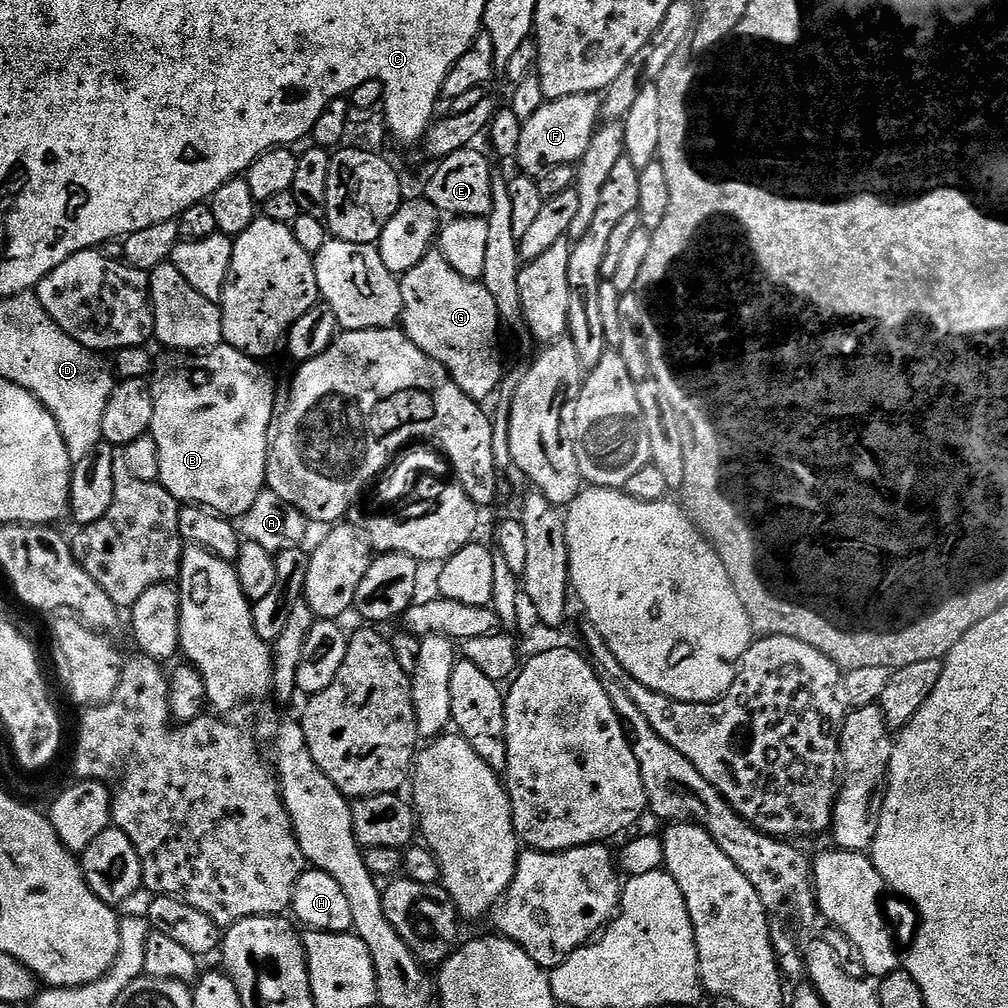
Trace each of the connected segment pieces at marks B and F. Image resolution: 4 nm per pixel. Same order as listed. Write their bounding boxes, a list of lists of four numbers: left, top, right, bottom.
[[150,343,278,518],[514,94,602,178]]

